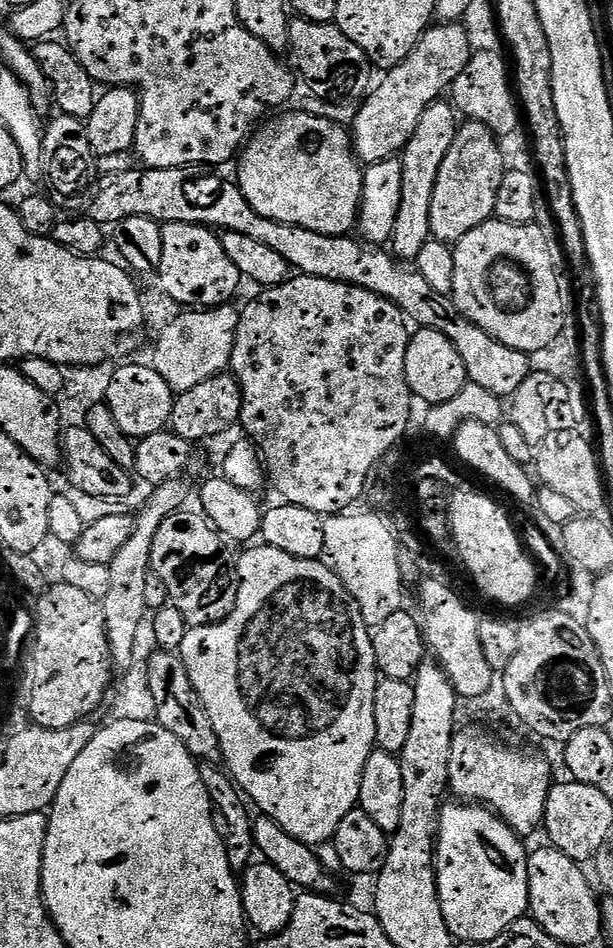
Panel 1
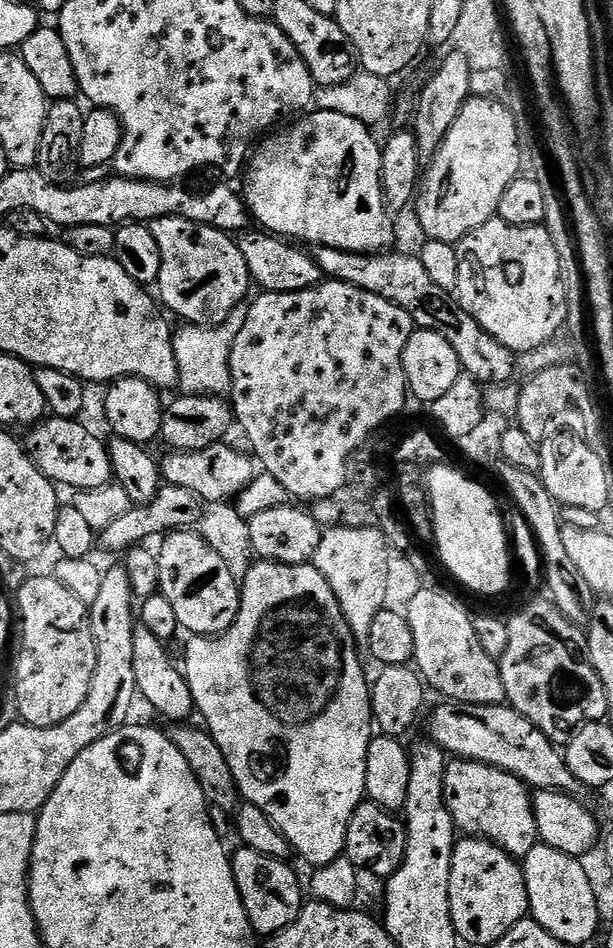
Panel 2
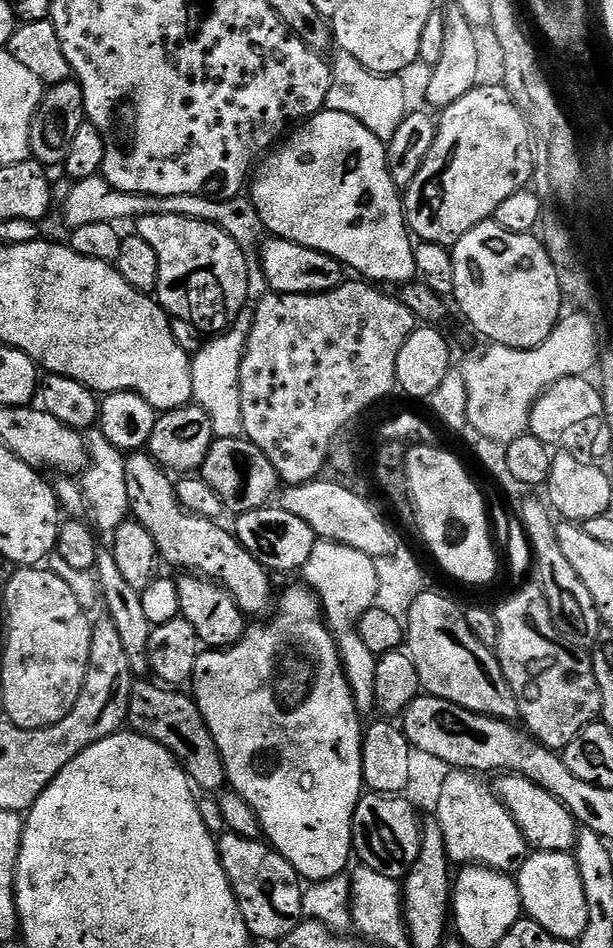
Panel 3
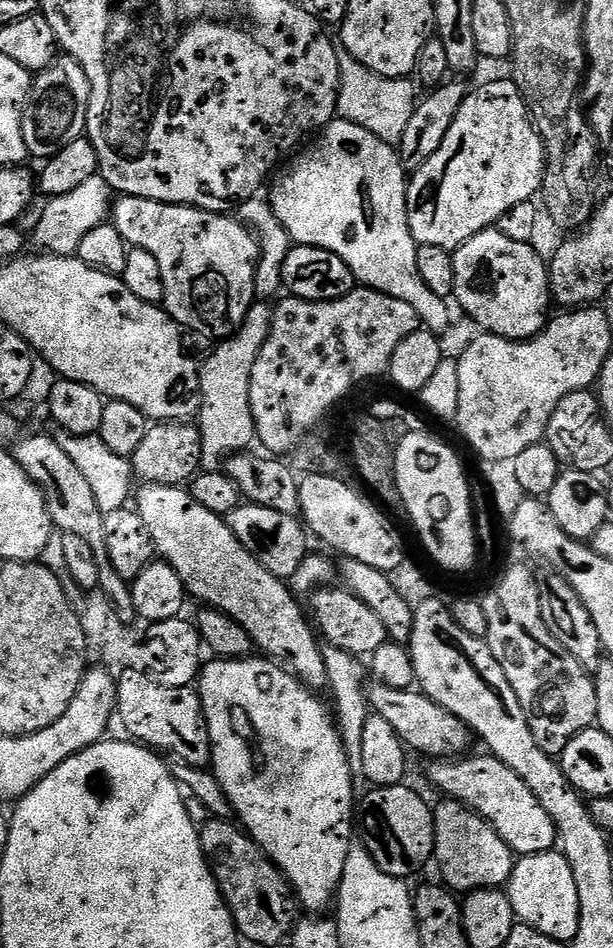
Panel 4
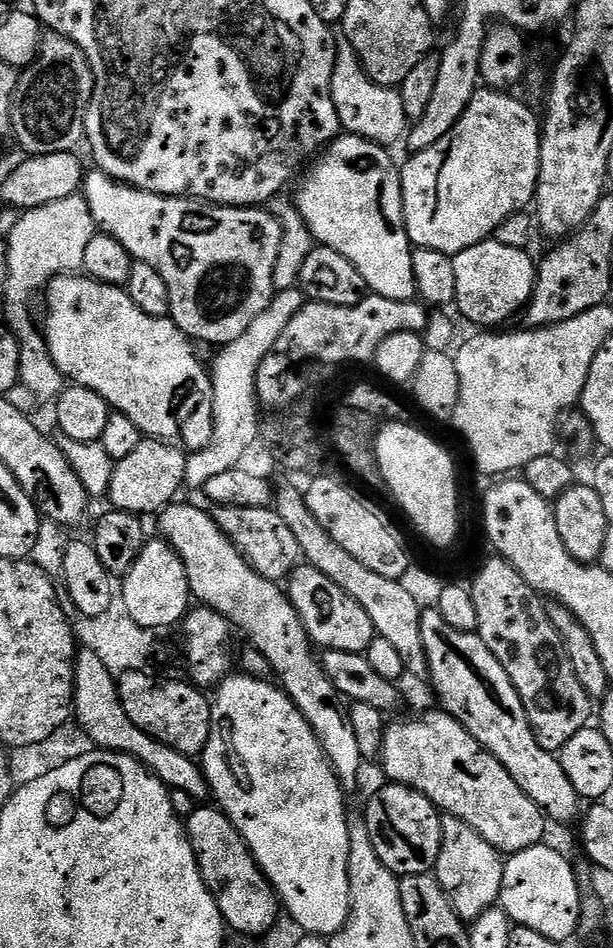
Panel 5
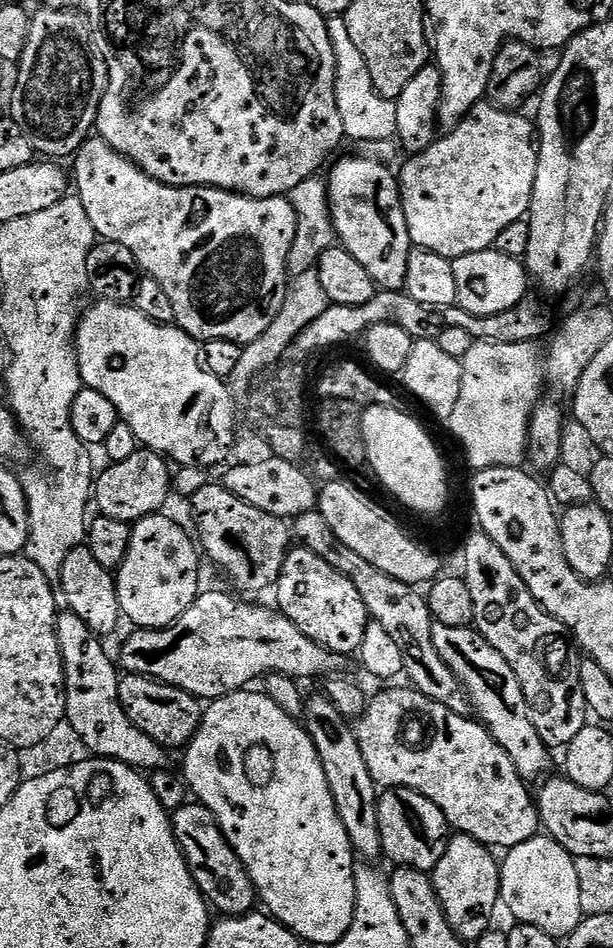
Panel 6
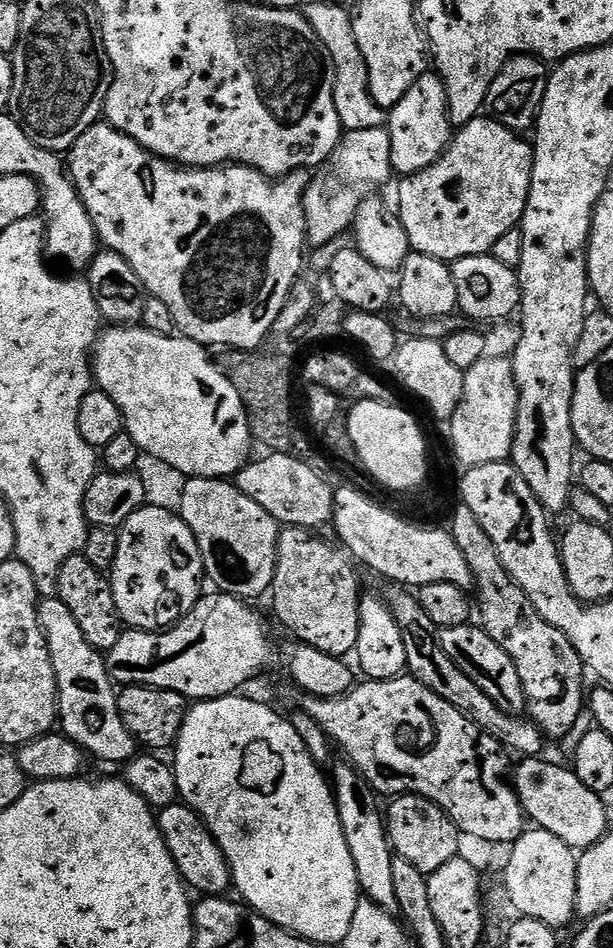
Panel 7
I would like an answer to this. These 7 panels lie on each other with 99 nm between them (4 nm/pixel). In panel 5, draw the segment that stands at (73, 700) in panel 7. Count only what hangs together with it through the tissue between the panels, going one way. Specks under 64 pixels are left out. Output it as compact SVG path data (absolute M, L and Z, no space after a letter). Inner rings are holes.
M87 650L77 651L76 654L76 694L74 697L74 720L83 728L86 735L93 740L97 749L105 752L121 752L123 756L132 756L140 764L145 764L152 775L159 778L163 784L167 784L172 790L186 790L197 802L204 802L210 796L210 780L202 769L196 765L197 761L193 757L182 754L162 742L158 742L150 734L146 734L126 714L126 710L120 701L120 690L118 680L115 675L108 672L105 663L95 653Z

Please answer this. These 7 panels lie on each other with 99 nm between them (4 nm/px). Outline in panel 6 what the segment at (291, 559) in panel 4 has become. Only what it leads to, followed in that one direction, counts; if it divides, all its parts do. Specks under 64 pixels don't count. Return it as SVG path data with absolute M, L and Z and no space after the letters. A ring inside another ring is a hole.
M209 482L206 486L202 486L198 494L190 497L190 504L192 504L192 516L196 519L195 535L198 537L199 547L207 559L209 556L228 575L229 582L233 584L231 587L240 594L264 592L267 588L269 591L282 574L282 566L294 544L294 536L289 525L274 518L274 514L262 514L262 510L257 510L255 506L234 498L234 494L230 494L230 490L226 490L220 482Z

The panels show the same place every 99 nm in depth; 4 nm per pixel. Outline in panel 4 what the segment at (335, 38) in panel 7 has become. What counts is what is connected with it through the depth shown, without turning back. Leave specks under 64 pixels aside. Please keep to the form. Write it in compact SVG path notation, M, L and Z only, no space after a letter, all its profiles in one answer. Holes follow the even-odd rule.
M340 52L340 89L336 99L336 110L341 120L349 120L362 130L370 130L382 142L399 145L402 134L406 134L406 125L414 114L418 103L417 85L411 79L391 80L374 74L362 66L349 52Z

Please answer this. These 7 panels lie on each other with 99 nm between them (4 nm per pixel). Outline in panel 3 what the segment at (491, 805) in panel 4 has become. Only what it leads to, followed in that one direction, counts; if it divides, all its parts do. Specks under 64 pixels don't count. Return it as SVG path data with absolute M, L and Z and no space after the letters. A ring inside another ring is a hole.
M504 774L494 784L494 791L502 803L508 808L522 830L529 849L537 852L572 852L576 847L578 825L570 810L554 794L550 794L542 786L538 786L525 776Z

